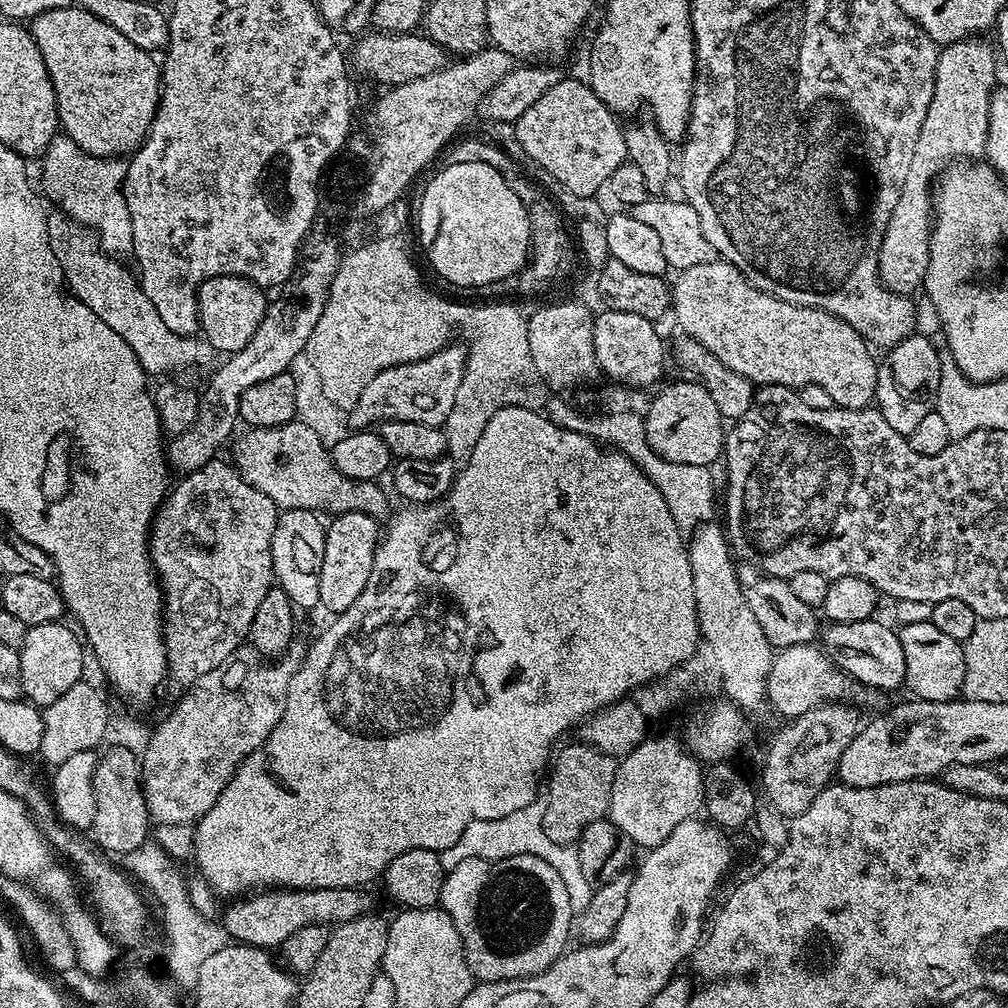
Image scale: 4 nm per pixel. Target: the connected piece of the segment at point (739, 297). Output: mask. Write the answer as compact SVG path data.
M719 258L711 260L709 264L699 264L698 266L690 266L683 269L679 273L680 276L675 281L671 281L672 289L672 306L671 315L676 315L676 320L680 323L680 332L685 336L694 338L698 342L702 342L702 346L710 350L710 354L714 354L714 358L718 358L718 362L722 362L730 370L734 370L738 374L742 374L742 378L752 381L753 385L763 386L765 384L781 384L793 390L804 390L807 384L813 384L816 388L821 388L826 395L829 396L831 403L837 408L866 408L875 401L876 398L876 371L878 367L877 357L874 358L873 349L868 341L861 338L858 330L854 330L854 326L850 326L844 320L839 320L834 314L824 311L822 308L794 306L790 302L782 302L777 296L766 294L762 290L758 290L744 277L734 265L728 263L727 260Z

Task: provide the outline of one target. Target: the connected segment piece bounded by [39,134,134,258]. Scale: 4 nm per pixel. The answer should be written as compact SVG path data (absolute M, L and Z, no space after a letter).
M58 134L42 153L40 184L43 195L53 200L55 207L65 216L91 228L100 239L100 247L110 256L132 256L134 234L130 230L130 210L126 210L124 179L127 163L111 156L91 156L76 145L70 137Z

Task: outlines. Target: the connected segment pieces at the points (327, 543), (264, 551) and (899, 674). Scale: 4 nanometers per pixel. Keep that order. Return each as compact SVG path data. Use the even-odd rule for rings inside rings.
M341 512L331 517L324 529L322 550L322 574L318 578L319 607L329 608L332 614L339 614L354 606L358 594L366 590L374 570L376 545L382 539L382 528L377 517L365 512Z
M217 458L202 466L198 470L187 473L180 485L173 487L168 495L163 499L160 511L155 513L152 522L152 531L150 533L150 551L152 553L152 563L154 565L155 575L158 577L158 583L162 589L162 647L168 655L167 679L173 680L179 686L193 684L202 674L214 670L222 662L226 662L229 656L237 655L241 651L242 645L248 639L248 631L254 622L254 614L258 614L258 606L266 598L266 594L274 586L274 577L272 575L272 539L274 538L274 526L278 509L262 490L250 486L240 477L231 463L223 464L223 459Z
M879 618L871 620L859 620L858 622L846 622L845 624L827 625L828 629L823 629L822 640L824 636L824 644L822 643L823 651L826 653L829 660L836 667L840 668L848 676L854 677L860 684L865 684L867 688L875 688L877 693L892 692L895 688L903 689L904 670L906 666L905 655L902 654L902 642L895 627L887 628Z

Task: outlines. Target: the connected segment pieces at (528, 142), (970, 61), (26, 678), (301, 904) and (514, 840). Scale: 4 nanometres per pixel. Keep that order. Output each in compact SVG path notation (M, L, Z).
M561 78L558 86L546 90L522 118L515 122L516 137L522 146L524 156L532 159L540 168L545 168L558 183L564 187L565 193L573 192L579 196L596 196L599 188L607 185L610 174L618 170L618 166L625 164L628 158L624 128L619 124L617 113L608 108L583 79L568 80Z
M969 38L940 48L934 98L930 98L930 110L926 110L926 122L922 122L922 134L918 134L918 146L914 146L914 158L910 158L910 171L906 173L898 206L894 206L890 222L886 222L878 250L876 273L885 286L899 296L912 296L916 291L919 293L924 282L928 265L928 239L932 236L934 219L930 195L934 181L953 162L985 155L988 146L988 106L998 84L998 56L993 45L989 44L984 38Z
M64 622L31 625L25 641L18 649L22 662L22 690L24 696L37 706L57 702L66 690L85 679L86 644L78 635L77 629L72 628L67 628Z
M294 888L260 890L233 899L229 904L232 905L225 910L222 923L233 941L250 944L253 948L276 950L294 930L302 930L302 926L335 926L357 920L371 909L368 907L372 904L372 896L368 890L360 888Z
M538 798L534 802L530 802L530 806L524 806L522 810L514 810L514 814L506 814L506 818L470 822L470 826L466 826L466 830L462 830L462 838L458 838L458 842L454 842L454 846L450 846L446 851L440 853L440 861L445 873L452 872L454 866L458 866L458 862L466 862L470 858L505 860L515 856L537 856L542 858L542 862L554 866L554 870L562 878L562 883L566 885L566 890L570 894L570 906L573 913L584 912L586 906L590 906L594 885L586 882L575 847L550 842L550 838L546 838L545 814L546 802L542 798Z

